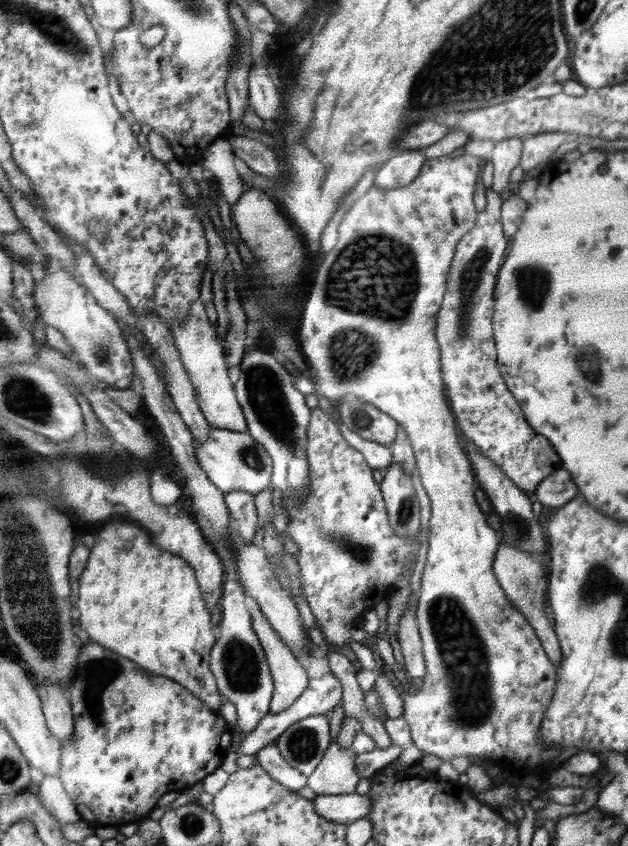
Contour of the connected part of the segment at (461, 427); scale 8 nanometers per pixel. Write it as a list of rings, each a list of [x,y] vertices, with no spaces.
[[[487,188],[486,200],[487,207],[477,213],[476,224],[456,245],[442,305],[436,314],[434,336],[440,351],[447,400],[460,437],[474,444],[520,490],[529,494],[546,476],[560,468],[560,458],[552,444],[528,424],[498,369],[492,328],[495,310],[493,294],[510,238],[503,232],[498,192]]]

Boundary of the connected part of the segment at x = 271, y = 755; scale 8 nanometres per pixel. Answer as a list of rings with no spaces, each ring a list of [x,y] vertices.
[[[274,743],[261,748],[255,754],[255,758],[272,779],[284,788],[294,792],[306,788],[307,777],[283,759]]]

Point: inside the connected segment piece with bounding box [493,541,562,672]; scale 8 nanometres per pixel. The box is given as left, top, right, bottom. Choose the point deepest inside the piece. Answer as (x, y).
(524, 580)

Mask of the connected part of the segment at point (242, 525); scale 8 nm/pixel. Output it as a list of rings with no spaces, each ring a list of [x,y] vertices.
[[[242,491],[229,492],[224,495],[230,516],[236,521],[235,530],[240,538],[247,543],[252,543],[256,534],[258,523],[255,500],[252,495]]]

